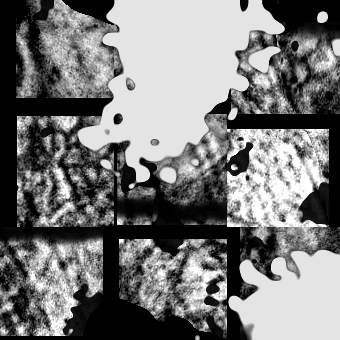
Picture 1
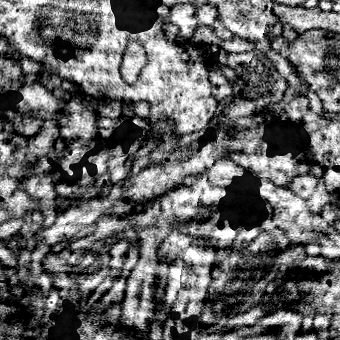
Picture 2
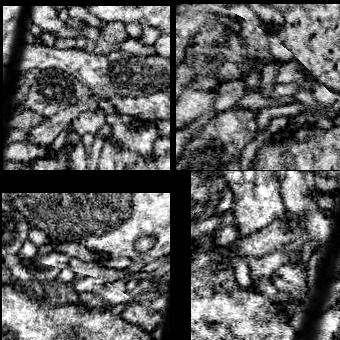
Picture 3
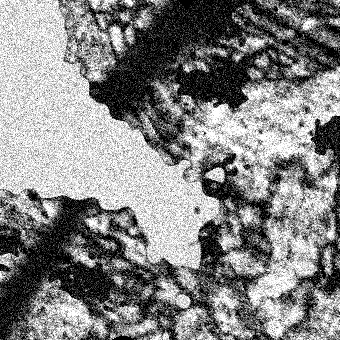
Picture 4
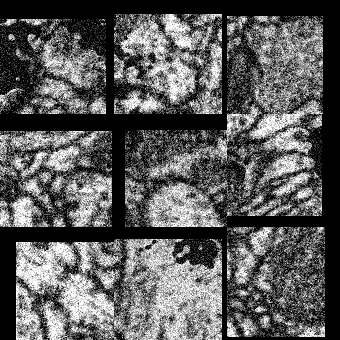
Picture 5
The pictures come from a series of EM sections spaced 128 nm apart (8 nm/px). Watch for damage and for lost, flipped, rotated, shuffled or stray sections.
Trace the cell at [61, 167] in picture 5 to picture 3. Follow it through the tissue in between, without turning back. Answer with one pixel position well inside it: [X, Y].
[235, 90]

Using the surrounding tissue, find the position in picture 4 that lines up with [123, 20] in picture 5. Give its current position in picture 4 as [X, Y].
[27, 221]

